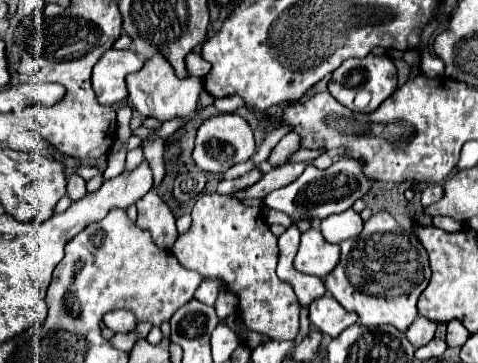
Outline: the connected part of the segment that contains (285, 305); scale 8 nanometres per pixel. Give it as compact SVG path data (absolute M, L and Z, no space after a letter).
M209 193L203 195L191 211L193 223L191 229L183 235L177 237L173 245L173 255L181 261L183 267L193 269L201 273L203 277L219 277L235 295L239 295L239 309L237 313L241 315L243 323L247 329L257 331L267 335L269 339L295 339L299 335L299 311L301 305L295 297L295 291L289 283L281 281L275 273L277 267L277 237L269 231L261 207L247 207L241 201L233 201L231 197L219 195L219 193Z

